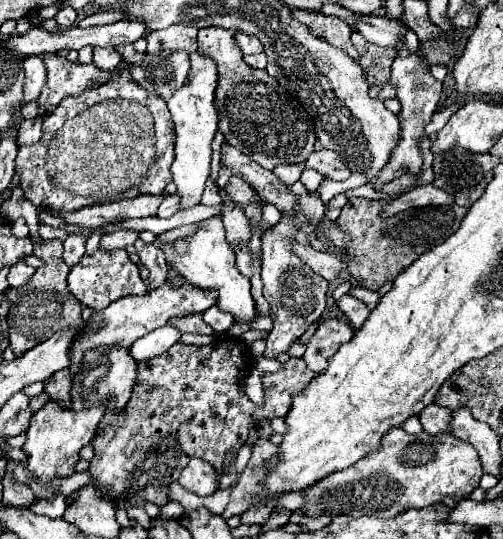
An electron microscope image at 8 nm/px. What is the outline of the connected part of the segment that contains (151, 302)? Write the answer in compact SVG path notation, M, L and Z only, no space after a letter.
M178 278L180 284L174 286L170 284L170 280L166 280L162 284L162 288L154 288L148 290L144 296L124 296L116 302L112 302L108 308L94 312L94 320L102 320L106 322L104 328L96 330L96 332L84 332L72 346L72 364L70 364L70 372L72 376L78 372L80 362L84 352L88 352L94 346L108 346L108 344L118 344L118 346L130 346L134 340L146 336L148 332L164 326L170 318L174 316L190 316L190 314L198 314L198 312L206 312L206 308L214 306L214 292L202 292L202 288L194 288L194 284Z

